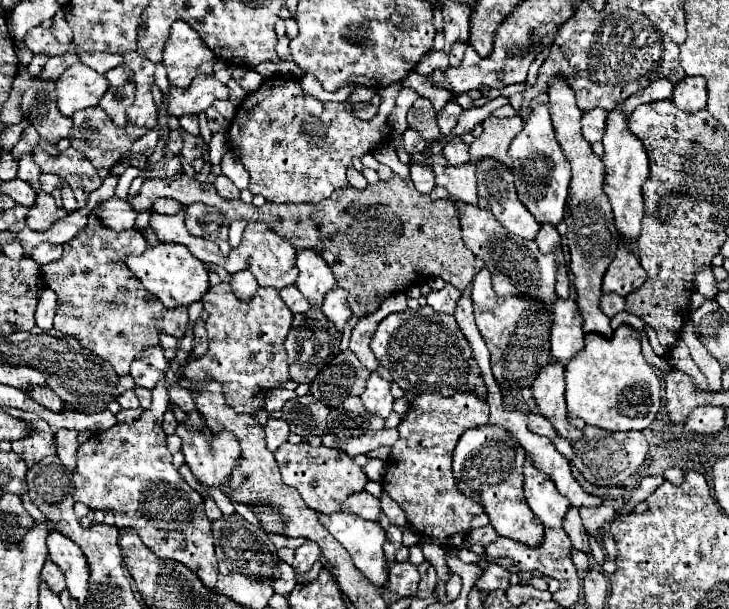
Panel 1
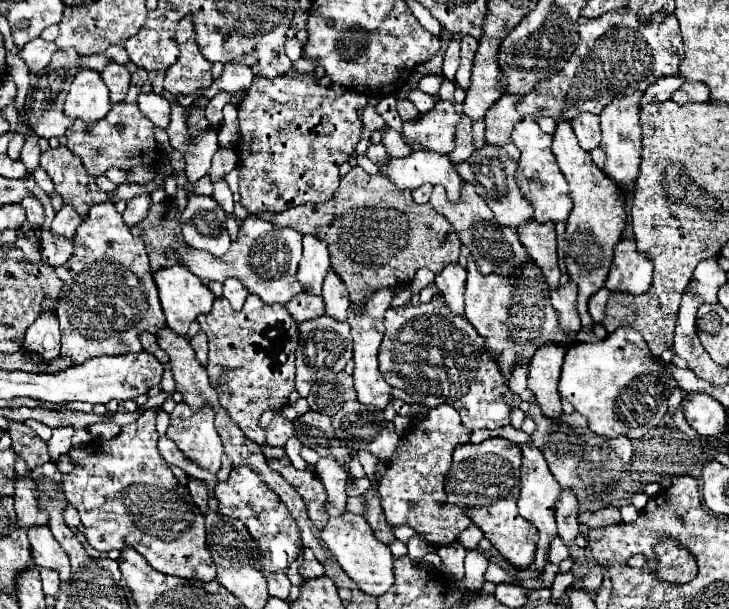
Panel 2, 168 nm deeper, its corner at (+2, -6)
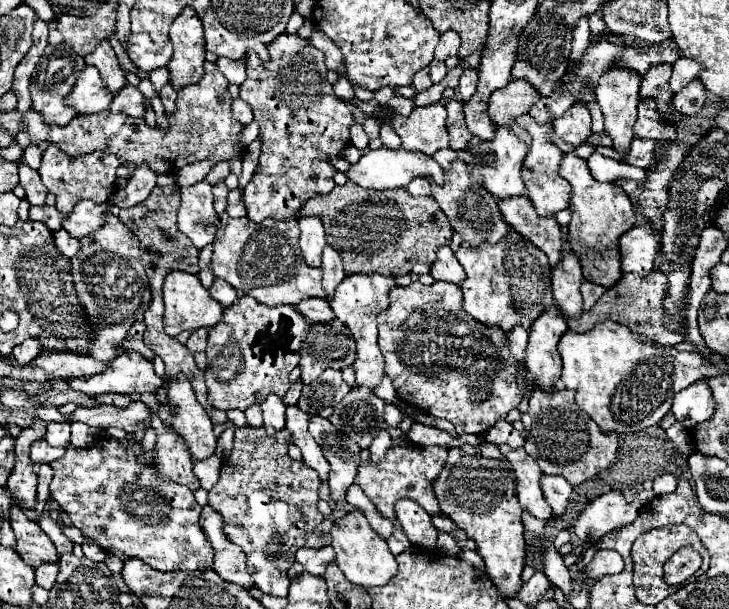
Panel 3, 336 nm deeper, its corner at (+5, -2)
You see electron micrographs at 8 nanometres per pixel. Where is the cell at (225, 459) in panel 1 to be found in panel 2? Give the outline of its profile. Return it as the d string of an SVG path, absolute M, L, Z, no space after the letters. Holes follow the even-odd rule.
M176 403L170 413L166 437L196 465L210 473L220 471L222 441L214 429L214 411L210 405L194 411L186 403Z

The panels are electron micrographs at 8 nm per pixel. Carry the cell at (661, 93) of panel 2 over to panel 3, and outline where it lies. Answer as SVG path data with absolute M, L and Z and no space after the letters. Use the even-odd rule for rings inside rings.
M679 57L679 61L675 61L675 67L673 67L673 73L671 73L671 79L669 79L669 89L673 93L677 93L679 89L683 89L689 81L697 79L699 77L699 71L703 67L691 59L685 59L685 57Z

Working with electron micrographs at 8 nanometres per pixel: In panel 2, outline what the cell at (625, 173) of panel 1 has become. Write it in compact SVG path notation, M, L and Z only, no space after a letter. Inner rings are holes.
M632 93L626 97L614 97L610 105L600 113L600 127L602 127L602 143L600 147L606 151L606 171L608 175L620 185L632 191L634 181L640 171L640 159L642 159L642 129L638 123L638 101L642 99L642 93Z

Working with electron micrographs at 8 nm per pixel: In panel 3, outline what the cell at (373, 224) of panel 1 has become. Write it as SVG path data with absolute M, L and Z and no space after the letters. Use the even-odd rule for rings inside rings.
M347 181L345 185L335 187L327 195L319 195L309 199L301 211L299 217L319 217L325 225L327 243L339 251L343 269L347 275L351 273L379 273L389 277L399 277L411 273L411 267L419 261L425 265L433 265L435 253L439 247L449 245L453 237L453 229L447 221L447 215L439 209L437 201L433 197L413 197L407 189L391 189L391 191L375 191L375 189L363 189L355 185L353 181Z

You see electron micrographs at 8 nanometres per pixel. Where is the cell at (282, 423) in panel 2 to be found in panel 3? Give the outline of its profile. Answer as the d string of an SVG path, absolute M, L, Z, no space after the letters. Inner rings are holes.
M277 395L267 397L261 405L261 411L263 411L263 423L265 423L263 427L269 437L285 429L285 405Z

